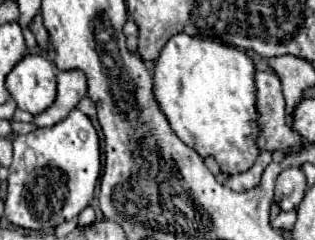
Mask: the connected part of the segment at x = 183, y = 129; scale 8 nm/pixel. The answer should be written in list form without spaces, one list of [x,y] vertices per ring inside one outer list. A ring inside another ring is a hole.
[[[177,33],[171,37],[161,51],[161,57],[155,61],[155,97],[167,115],[171,129],[177,137],[195,149],[201,157],[213,157],[223,173],[235,175],[249,171],[261,149],[257,147],[257,139],[261,133],[259,111],[257,111],[257,87],[255,87],[255,65],[253,59],[231,45],[223,45],[213,39],[191,37],[187,33]]]

